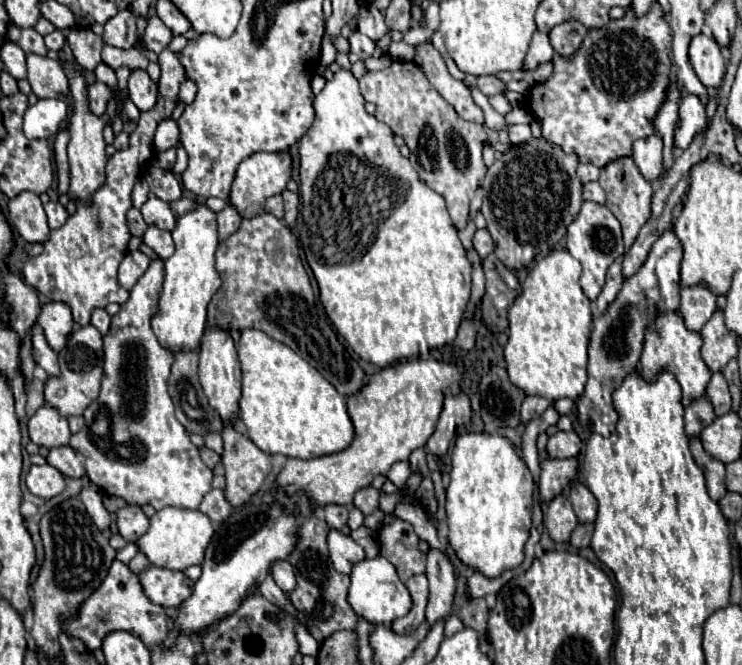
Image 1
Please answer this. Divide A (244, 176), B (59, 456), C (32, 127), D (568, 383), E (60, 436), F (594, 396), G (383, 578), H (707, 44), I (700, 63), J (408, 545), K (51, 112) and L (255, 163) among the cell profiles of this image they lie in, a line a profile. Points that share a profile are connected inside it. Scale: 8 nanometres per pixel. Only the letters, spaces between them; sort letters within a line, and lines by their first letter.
A L
B
C K
D
E
F
G
H I
J

